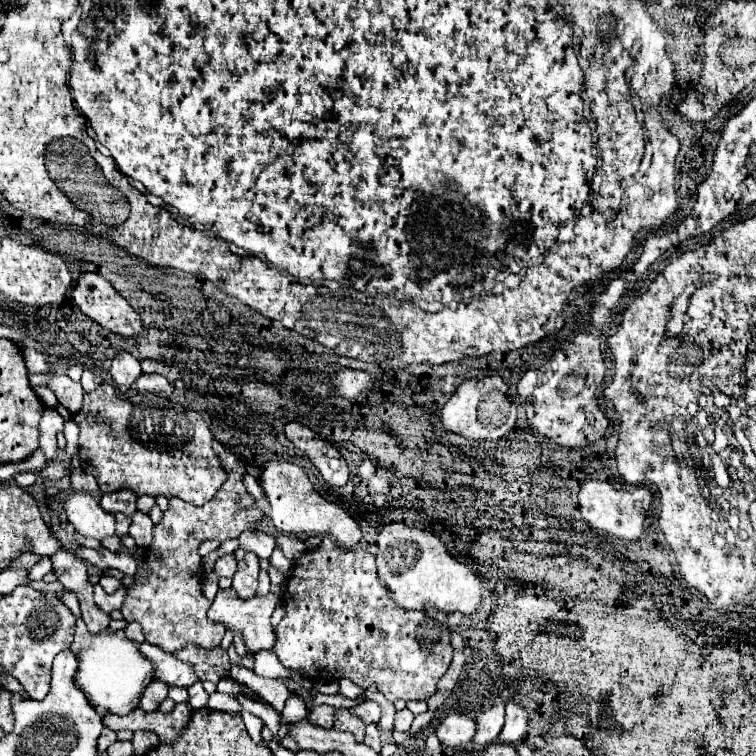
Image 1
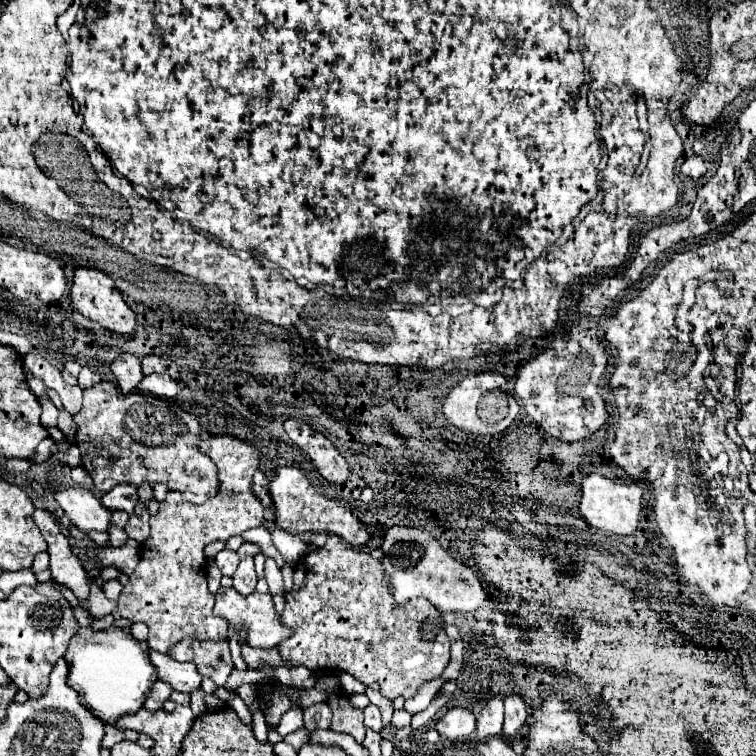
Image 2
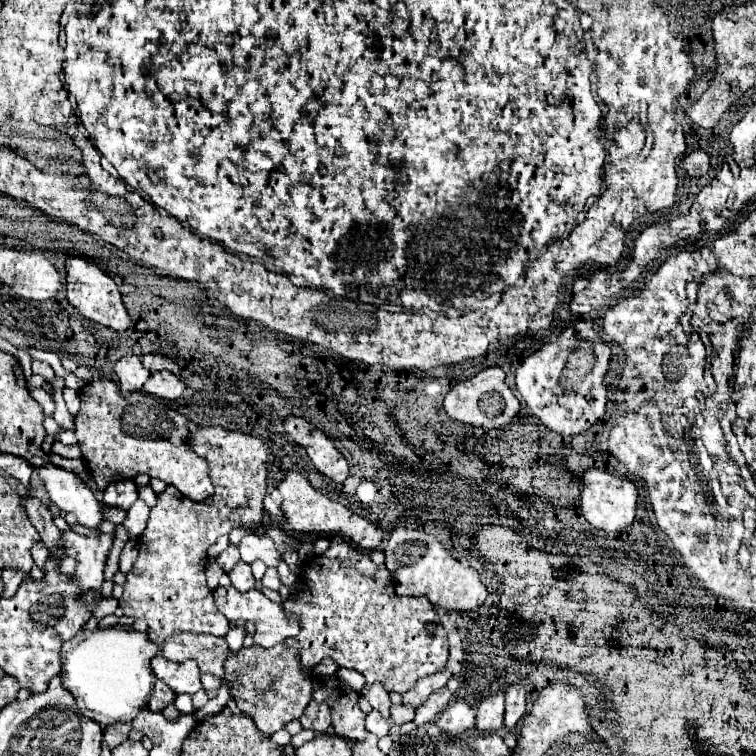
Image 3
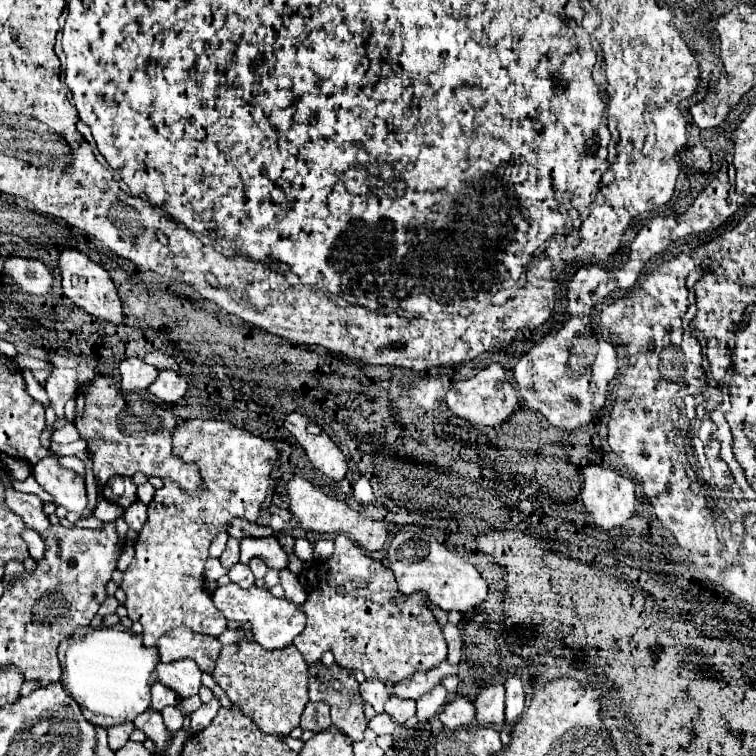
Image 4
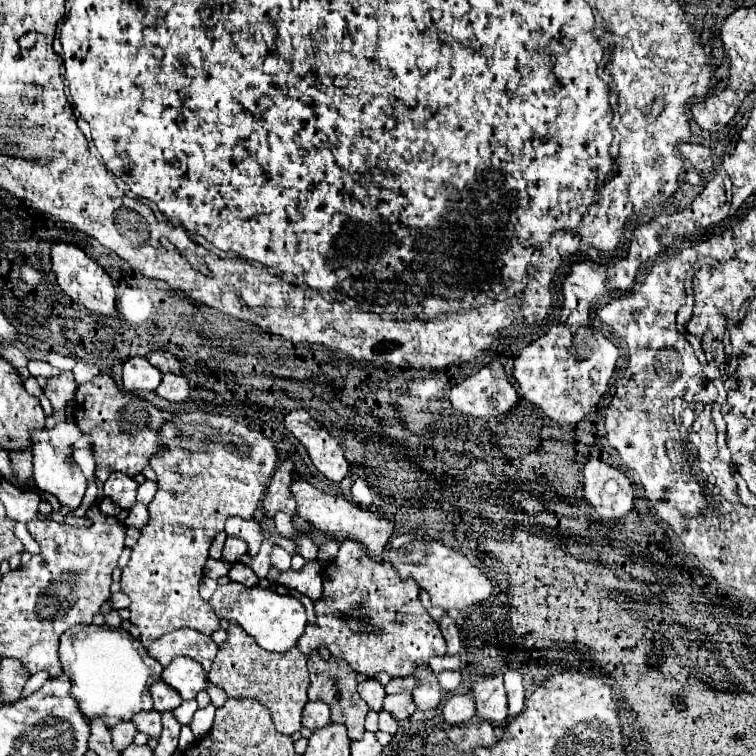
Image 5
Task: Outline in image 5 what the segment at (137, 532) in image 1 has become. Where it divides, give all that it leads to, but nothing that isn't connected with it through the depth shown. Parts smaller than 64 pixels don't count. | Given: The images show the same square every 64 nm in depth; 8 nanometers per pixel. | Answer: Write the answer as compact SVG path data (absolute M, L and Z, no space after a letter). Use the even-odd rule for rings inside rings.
M136 502L134 508L130 508L130 514L128 518L124 520L126 526L134 526L134 528L144 528L150 520L150 512L148 512L148 506L146 504L140 504Z

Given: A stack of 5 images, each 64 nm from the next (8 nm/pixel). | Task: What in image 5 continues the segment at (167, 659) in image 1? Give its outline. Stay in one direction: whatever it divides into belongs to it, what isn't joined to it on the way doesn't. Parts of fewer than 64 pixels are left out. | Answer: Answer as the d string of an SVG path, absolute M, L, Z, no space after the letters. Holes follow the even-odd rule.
M182 656L164 668L162 680L176 688L182 700L194 700L198 692L208 688L208 674L204 668L196 660Z

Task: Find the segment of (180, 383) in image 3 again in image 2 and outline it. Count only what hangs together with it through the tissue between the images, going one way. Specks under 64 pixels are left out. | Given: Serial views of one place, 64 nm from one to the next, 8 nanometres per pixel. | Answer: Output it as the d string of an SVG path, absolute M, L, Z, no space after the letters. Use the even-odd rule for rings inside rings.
M150 374L150 376L146 376L140 382L138 390L142 394L152 394L152 396L158 396L158 398L164 398L164 400L172 400L180 392L178 382L172 380L168 374Z

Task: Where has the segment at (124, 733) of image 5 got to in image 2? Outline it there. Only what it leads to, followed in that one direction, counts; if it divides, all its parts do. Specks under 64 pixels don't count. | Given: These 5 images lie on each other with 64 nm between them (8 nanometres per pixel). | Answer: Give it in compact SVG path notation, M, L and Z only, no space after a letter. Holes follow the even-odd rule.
M106 726L104 728L104 740L102 740L104 748L112 748L114 744L118 744L122 740L124 740L124 730L122 728L116 728L116 726Z

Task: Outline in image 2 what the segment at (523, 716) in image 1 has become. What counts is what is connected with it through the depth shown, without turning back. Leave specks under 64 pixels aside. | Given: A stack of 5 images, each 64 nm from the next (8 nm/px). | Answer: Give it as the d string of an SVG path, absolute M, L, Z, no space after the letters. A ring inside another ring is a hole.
M520 694L506 696L504 704L506 704L506 718L504 718L504 728L502 728L502 738L514 740L516 734L526 724L526 718L528 718L526 704L524 704L524 700L522 700Z

